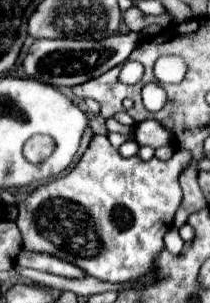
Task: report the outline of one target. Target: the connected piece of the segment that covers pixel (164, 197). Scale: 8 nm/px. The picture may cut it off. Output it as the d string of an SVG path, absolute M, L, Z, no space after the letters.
M95 135L89 149L83 153L77 167L47 185L37 187L25 201L19 203L17 227L23 235L23 245L35 253L49 253L61 257L83 269L89 277L109 283L135 283L143 279L151 269L157 253L165 249L163 235L173 225L175 211L181 203L179 175L189 165L191 155L187 151L175 151L169 161L143 161L141 157L121 157L105 135Z

